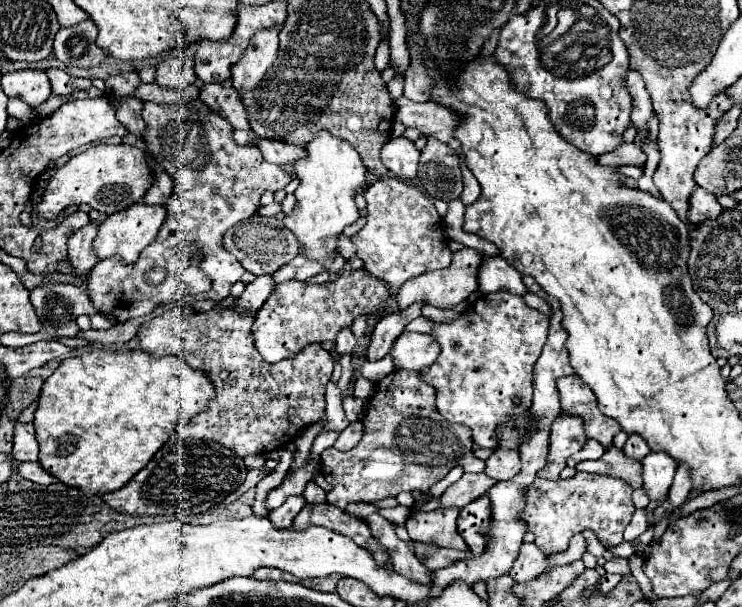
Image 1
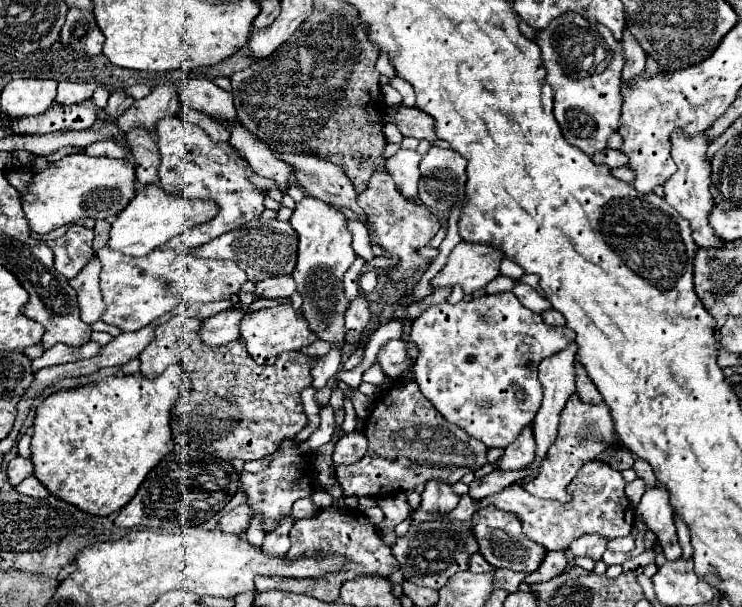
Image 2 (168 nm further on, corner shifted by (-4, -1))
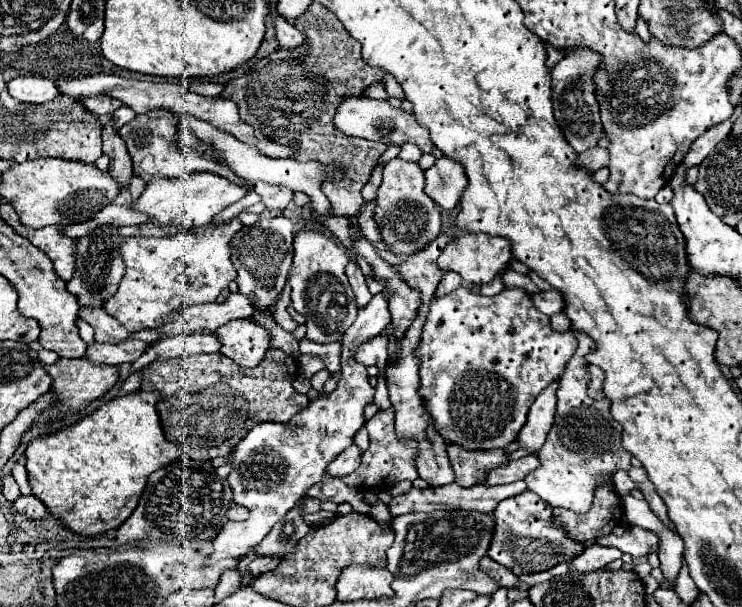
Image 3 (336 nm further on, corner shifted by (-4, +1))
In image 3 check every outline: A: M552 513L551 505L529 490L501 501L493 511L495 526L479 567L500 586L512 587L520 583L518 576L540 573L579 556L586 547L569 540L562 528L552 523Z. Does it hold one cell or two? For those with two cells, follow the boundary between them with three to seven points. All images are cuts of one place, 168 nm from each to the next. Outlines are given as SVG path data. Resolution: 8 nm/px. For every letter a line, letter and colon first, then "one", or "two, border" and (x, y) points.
A: two, border (486, 555), (502, 564), (518, 575)

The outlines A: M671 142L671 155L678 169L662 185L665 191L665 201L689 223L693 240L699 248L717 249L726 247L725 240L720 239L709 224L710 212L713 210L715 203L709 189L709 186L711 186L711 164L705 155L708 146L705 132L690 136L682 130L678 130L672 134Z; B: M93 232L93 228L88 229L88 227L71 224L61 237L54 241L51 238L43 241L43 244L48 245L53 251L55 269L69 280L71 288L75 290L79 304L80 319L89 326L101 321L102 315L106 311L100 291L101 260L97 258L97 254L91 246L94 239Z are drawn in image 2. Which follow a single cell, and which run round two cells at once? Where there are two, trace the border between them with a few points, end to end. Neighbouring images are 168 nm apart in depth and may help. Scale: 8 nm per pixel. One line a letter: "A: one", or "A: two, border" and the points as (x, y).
A: one
B: two, border (95, 254), (83, 267), (69, 280)

